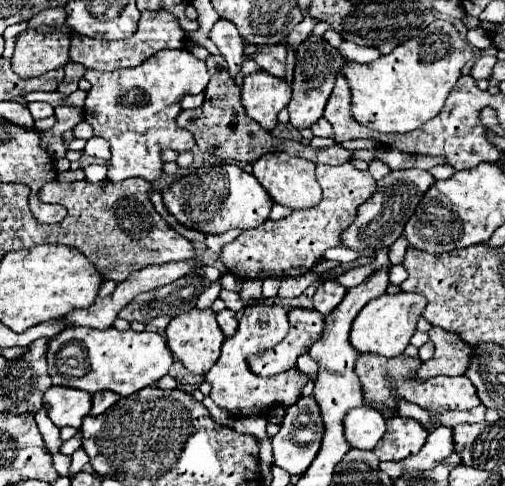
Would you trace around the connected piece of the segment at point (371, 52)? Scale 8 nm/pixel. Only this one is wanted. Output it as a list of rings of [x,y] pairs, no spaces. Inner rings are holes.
[[[342,42],[338,46],[338,52],[342,54],[344,60],[354,60],[354,62],[370,62],[380,56],[380,52],[374,48],[366,48],[366,46],[350,44],[350,42]]]

